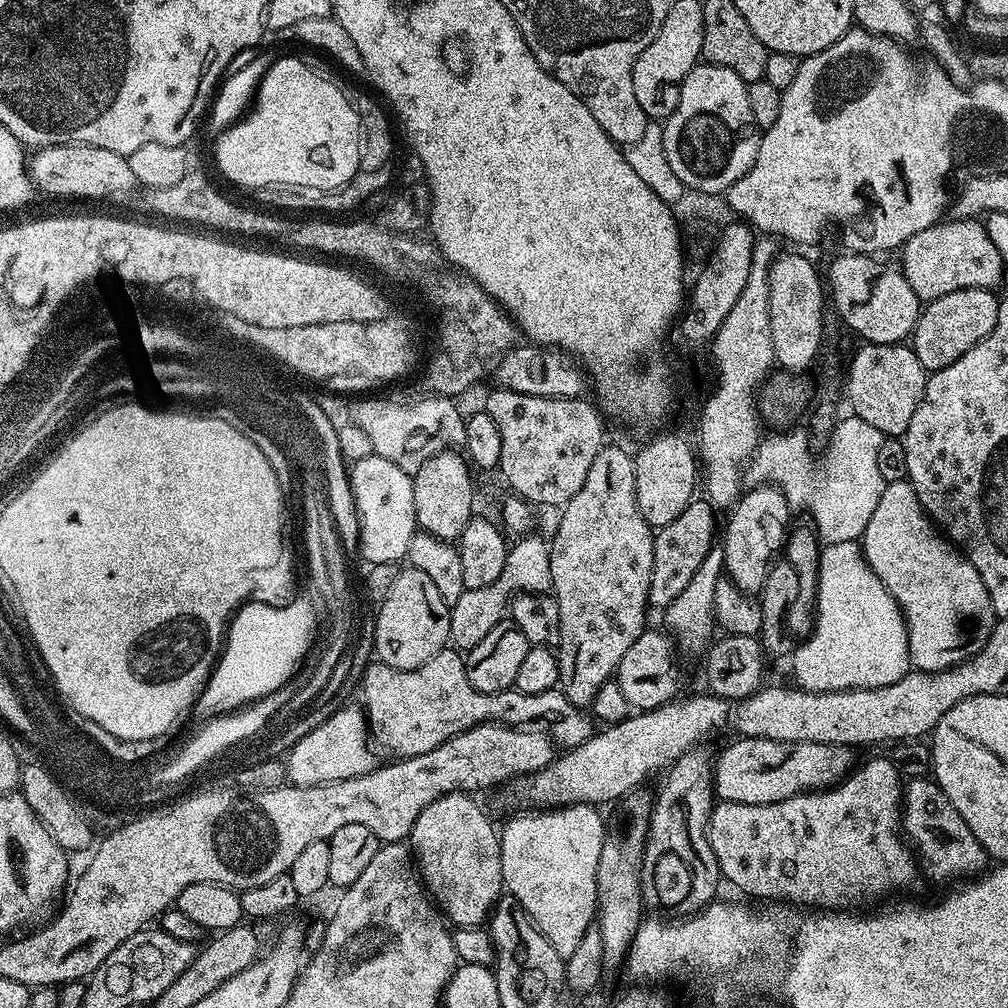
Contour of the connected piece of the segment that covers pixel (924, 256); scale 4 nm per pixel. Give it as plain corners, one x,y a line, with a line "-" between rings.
952,218
949,221
949,224
944,224
945,222
932,224
928,229
914,234
902,246
902,253
904,252
904,264
902,263
903,274
910,282
914,294
922,302
937,300
946,294
954,294
963,288
996,290
999,289
999,284
1004,280
1006,261
1002,258
998,246
994,246
994,242
988,236
987,227
976,218

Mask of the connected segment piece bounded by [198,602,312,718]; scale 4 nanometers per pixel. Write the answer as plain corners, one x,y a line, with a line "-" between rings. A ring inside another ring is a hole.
300,602
283,603
276,608
248,608
248,612
236,620
232,644
222,649
222,655
198,697
205,717
218,717
219,708
248,700
248,696
256,696
256,692
268,692
268,688
276,688
276,684
288,676
292,664
296,663
296,656
300,656
304,648
304,640
308,636
308,610
311,607
311,603

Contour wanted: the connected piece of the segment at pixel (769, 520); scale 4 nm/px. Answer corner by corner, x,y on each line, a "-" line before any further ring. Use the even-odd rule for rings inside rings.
775,486
750,488
736,501
730,515
732,517
729,518
728,525
725,528
723,525
722,528
725,573
733,580
740,592
759,594
770,573
768,563
772,560
772,551
776,547
778,549
781,547
786,529
789,527
788,502

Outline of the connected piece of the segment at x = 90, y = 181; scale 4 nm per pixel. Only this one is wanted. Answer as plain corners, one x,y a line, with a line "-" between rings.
50,144
40,146
31,153
27,161
28,174
33,185
48,196
114,196
118,192
128,192
136,184
136,172
131,168
129,157
119,156
114,150
99,148
93,144

